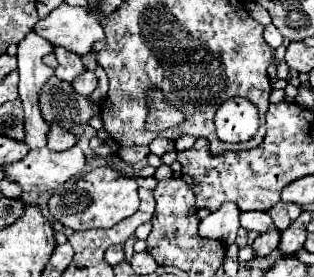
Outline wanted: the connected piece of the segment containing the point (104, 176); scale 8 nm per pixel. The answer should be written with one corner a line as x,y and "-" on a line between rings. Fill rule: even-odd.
94,168
92,172
66,182
50,198
50,214
54,220
62,222
72,230
90,230
90,228
110,228
120,220
132,216
138,210
138,184
134,178
122,176
110,168

